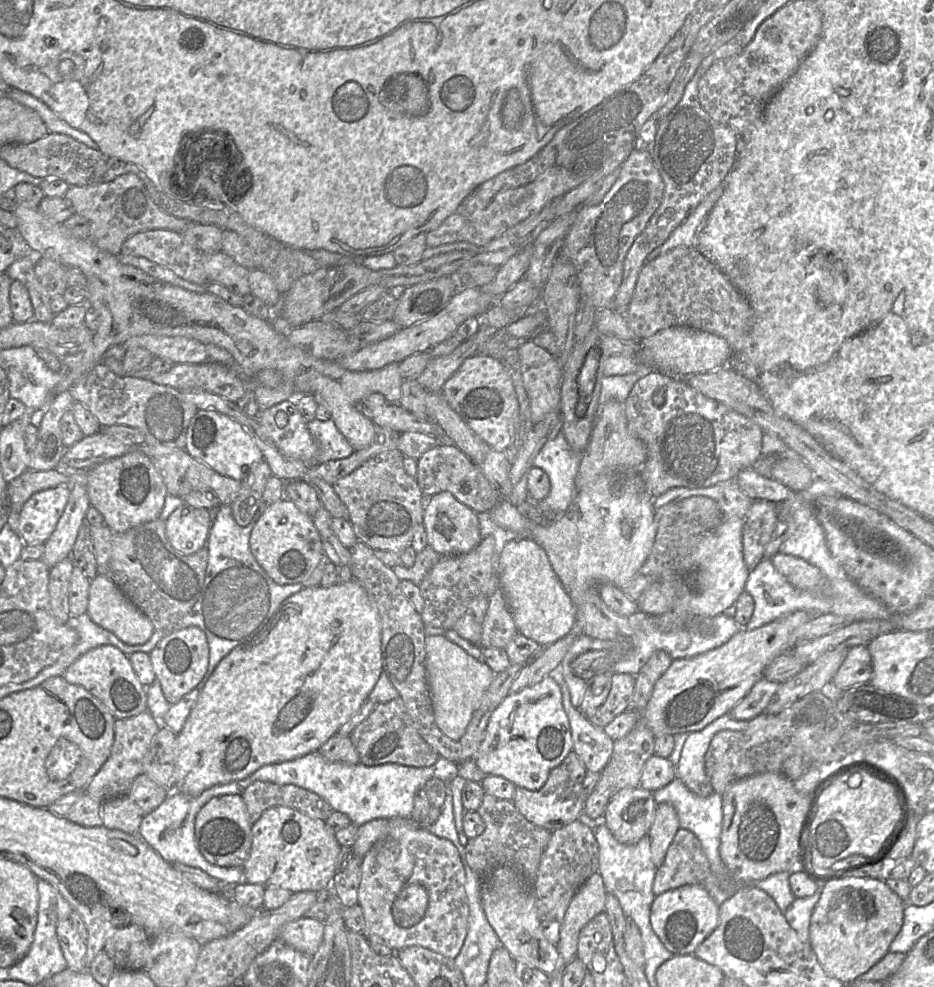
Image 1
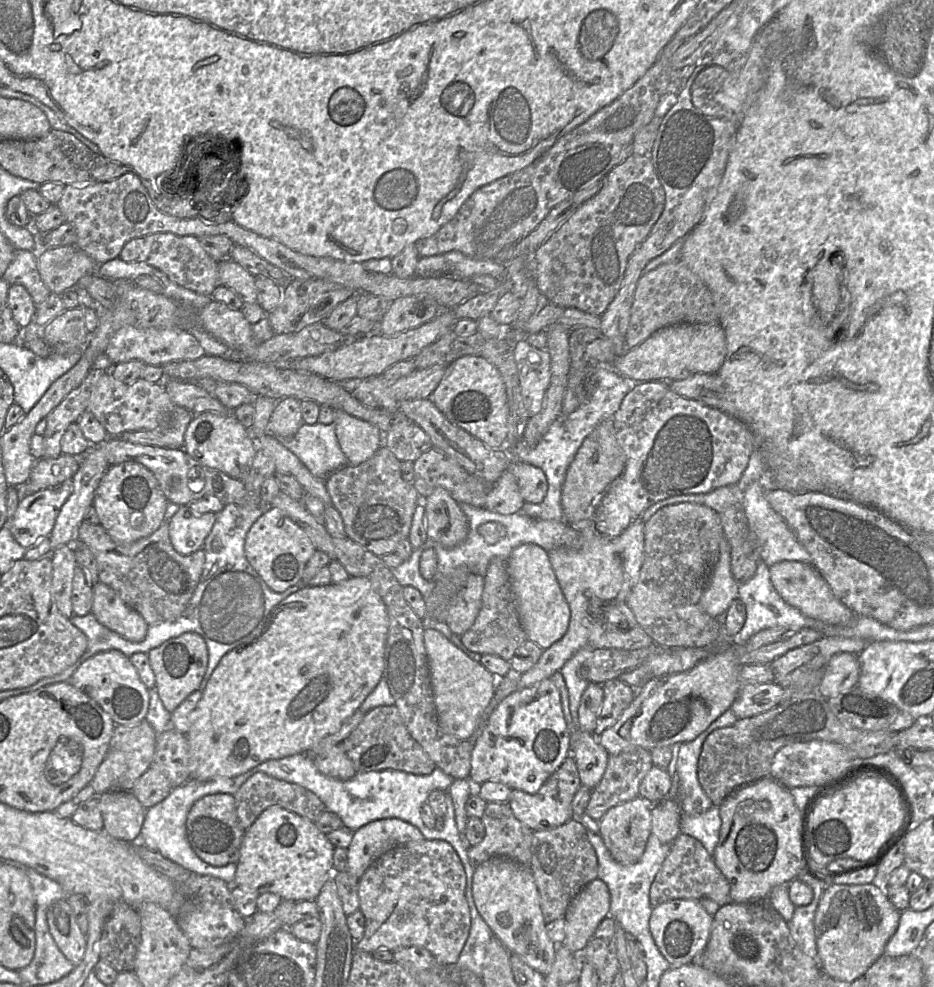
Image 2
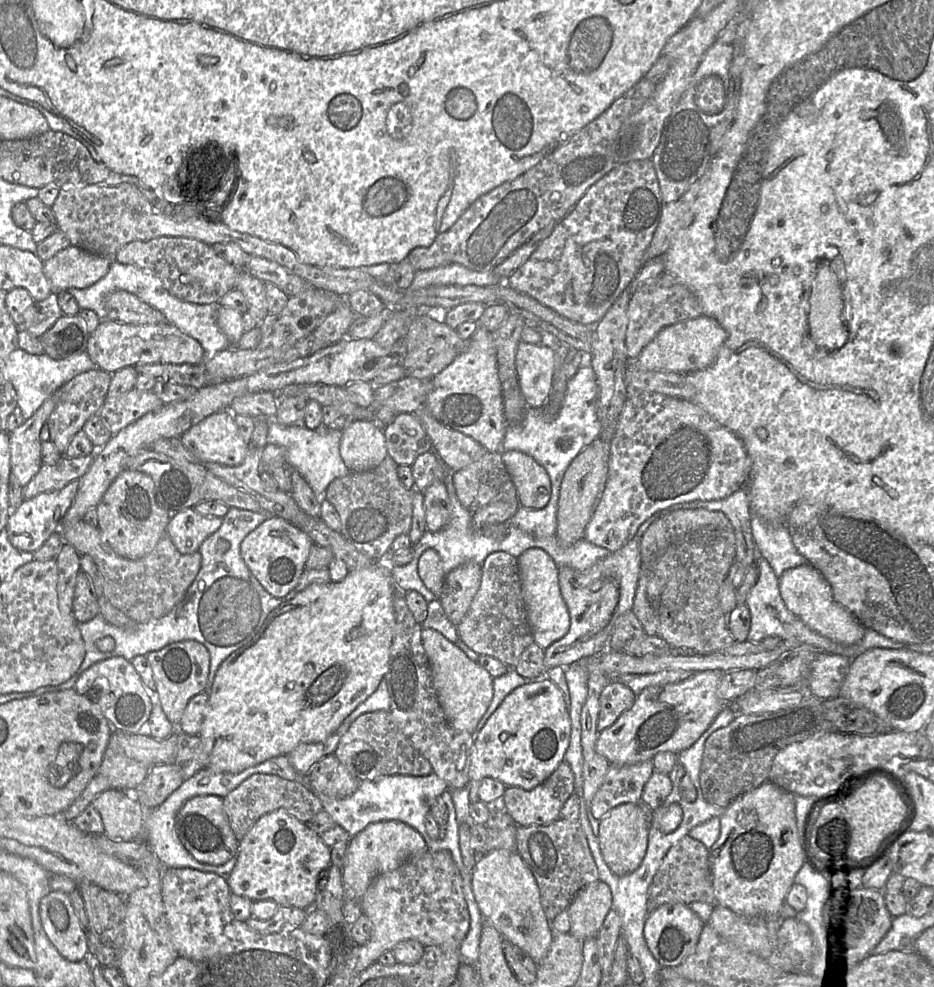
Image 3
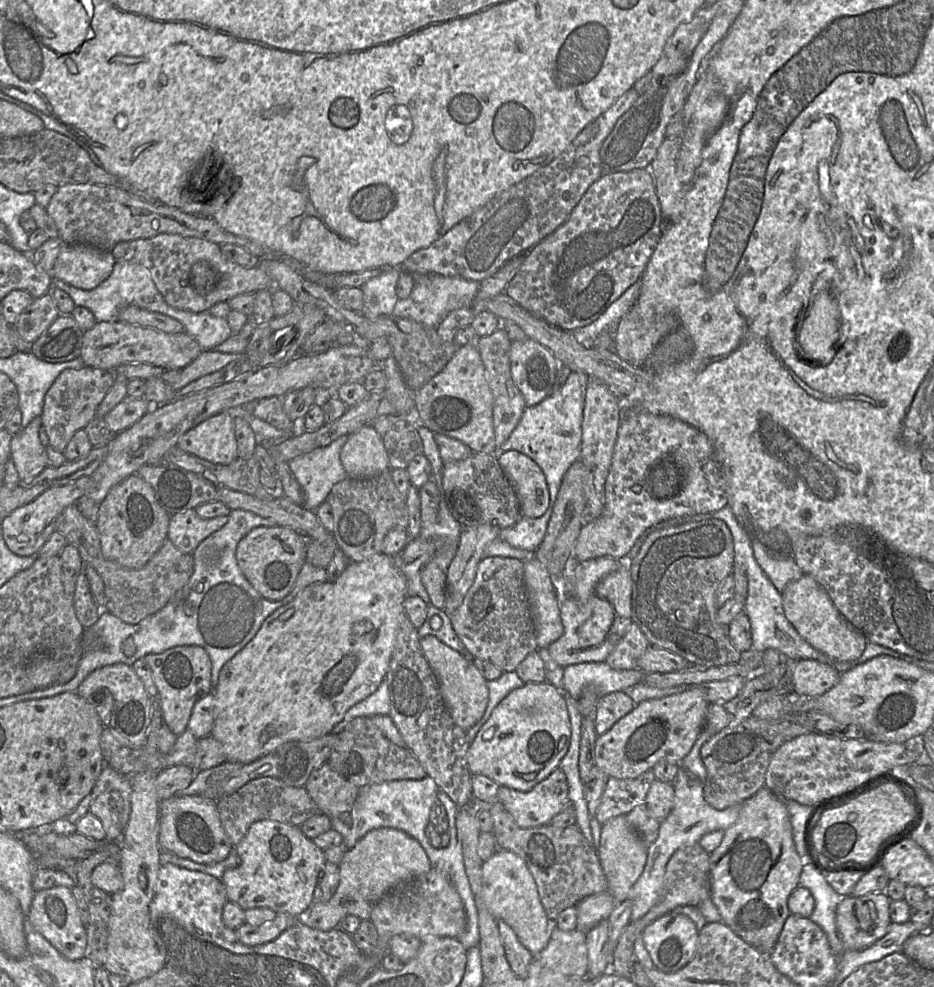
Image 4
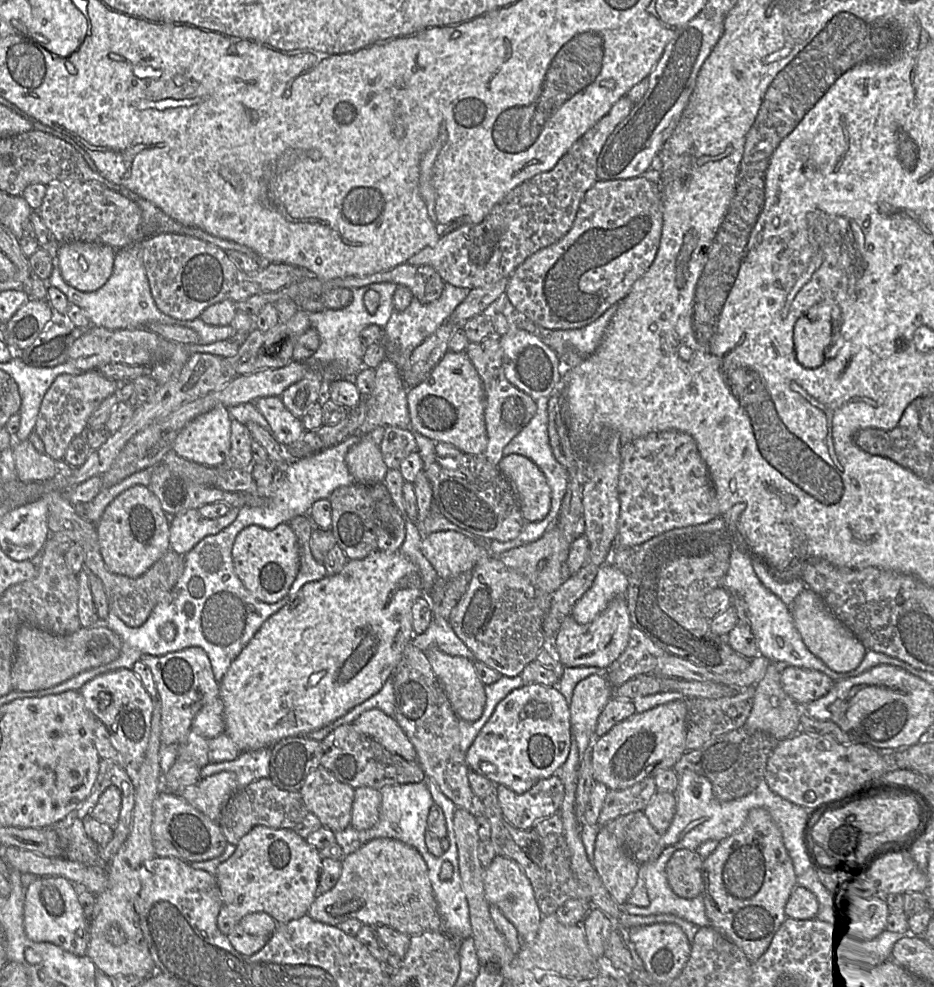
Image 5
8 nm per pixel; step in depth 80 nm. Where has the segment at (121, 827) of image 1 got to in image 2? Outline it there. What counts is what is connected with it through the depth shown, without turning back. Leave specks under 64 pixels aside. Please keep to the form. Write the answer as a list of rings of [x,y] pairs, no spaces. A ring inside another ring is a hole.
[[[107,792],[97,798],[103,831],[114,839],[138,843],[147,809],[132,792]]]

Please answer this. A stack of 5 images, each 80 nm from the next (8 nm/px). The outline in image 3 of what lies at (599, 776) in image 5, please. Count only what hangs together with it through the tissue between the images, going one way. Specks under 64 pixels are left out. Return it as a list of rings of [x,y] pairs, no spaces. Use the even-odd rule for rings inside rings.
[[[707,670],[693,674],[689,678],[664,685],[644,688],[631,708],[623,712],[608,728],[598,733],[596,753],[605,757],[610,765],[632,765],[646,760],[652,760],[654,755],[663,751],[679,754],[692,746],[709,727],[715,717],[721,712],[727,702],[717,695],[717,687],[723,673]]]

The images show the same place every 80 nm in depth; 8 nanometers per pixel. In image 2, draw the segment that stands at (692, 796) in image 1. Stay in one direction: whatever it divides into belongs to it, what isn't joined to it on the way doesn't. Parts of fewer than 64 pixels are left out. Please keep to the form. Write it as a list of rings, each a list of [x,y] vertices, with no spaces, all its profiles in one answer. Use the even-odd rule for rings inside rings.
[[[713,805],[698,815],[683,816],[682,813],[681,832],[698,839],[711,856],[719,840],[720,828],[719,806]]]

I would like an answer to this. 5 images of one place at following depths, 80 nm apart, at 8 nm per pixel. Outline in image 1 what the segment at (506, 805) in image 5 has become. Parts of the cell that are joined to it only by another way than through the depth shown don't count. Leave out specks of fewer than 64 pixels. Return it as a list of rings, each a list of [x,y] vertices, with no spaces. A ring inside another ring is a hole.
[[[571,751],[560,765],[549,774],[545,784],[536,791],[516,787],[513,804],[531,823],[549,831],[554,831],[573,822],[583,812],[585,799],[582,798],[582,782],[586,768],[579,756]]]

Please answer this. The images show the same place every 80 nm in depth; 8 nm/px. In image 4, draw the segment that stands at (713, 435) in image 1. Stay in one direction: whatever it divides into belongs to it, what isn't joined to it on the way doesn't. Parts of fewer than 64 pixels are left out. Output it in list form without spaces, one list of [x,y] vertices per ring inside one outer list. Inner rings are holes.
[[[624,410],[605,485],[603,511],[598,518],[582,527],[573,549],[574,556],[578,562],[601,556],[629,559],[637,539],[651,527],[677,517],[711,514],[727,505],[728,500],[728,481],[722,463],[704,432],[668,415]]]

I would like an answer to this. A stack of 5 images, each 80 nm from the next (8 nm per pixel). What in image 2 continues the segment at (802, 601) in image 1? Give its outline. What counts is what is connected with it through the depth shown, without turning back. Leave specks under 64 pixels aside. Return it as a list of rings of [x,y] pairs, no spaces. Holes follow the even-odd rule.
[[[764,561],[759,563],[753,578],[740,585],[739,598],[744,601],[747,607],[747,619],[737,638],[740,642],[746,642],[757,632],[772,627],[782,628],[786,632],[812,628],[820,632],[822,636],[839,636],[841,626],[834,626],[817,619],[809,618],[797,608],[786,603],[775,589],[771,580],[770,567]]]

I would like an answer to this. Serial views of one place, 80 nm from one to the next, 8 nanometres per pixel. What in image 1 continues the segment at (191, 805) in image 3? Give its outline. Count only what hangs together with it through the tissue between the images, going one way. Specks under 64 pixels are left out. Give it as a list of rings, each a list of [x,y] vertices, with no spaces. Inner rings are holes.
[[[227,794],[210,799],[195,817],[196,845],[203,857],[219,867],[242,867],[249,857],[252,823],[241,795]]]

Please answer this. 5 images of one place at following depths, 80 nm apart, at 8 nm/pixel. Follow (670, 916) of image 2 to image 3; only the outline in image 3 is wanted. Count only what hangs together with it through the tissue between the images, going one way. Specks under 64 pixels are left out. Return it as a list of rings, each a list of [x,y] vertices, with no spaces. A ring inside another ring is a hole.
[[[664,904],[648,914],[644,926],[644,937],[651,953],[661,967],[673,968],[681,965],[694,951],[704,925],[705,923],[688,905]]]

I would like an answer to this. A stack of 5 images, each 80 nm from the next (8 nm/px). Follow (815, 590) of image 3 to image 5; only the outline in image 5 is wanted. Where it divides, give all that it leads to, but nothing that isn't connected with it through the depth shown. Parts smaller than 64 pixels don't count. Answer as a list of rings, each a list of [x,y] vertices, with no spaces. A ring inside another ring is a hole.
[[[805,587],[789,607],[795,626],[801,635],[806,647],[818,657],[826,666],[837,673],[846,673],[854,670],[863,660],[867,649],[829,609],[824,600],[815,592]]]

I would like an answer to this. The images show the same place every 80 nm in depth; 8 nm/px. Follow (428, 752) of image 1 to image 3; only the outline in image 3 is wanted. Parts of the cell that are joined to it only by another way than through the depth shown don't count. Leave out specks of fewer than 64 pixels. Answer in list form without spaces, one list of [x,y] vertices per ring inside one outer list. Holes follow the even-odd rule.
[[[390,710],[367,712],[359,716],[341,737],[333,754],[359,781],[395,774],[427,776],[433,772],[430,762],[400,731]]]

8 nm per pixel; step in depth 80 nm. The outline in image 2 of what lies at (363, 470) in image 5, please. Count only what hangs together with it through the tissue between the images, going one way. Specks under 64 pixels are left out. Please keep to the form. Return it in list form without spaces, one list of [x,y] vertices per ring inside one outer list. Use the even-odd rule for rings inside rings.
[[[334,410],[336,435],[348,465],[357,466],[371,458],[383,444],[381,430],[343,410]]]

